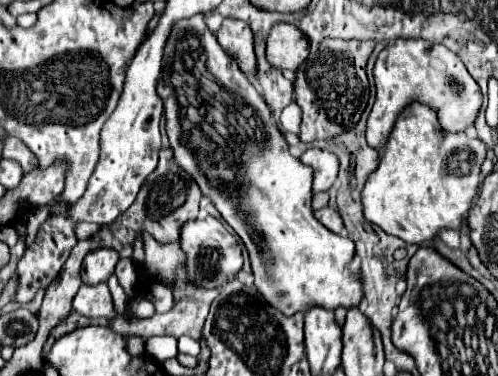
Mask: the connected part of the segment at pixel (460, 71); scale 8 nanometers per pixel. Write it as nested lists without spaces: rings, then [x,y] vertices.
[[[396,40],[394,44],[388,44],[378,54],[378,60],[374,66],[374,82],[376,82],[376,102],[368,116],[368,128],[366,128],[366,142],[374,150],[382,150],[386,146],[398,114],[412,102],[420,102],[420,104],[426,104],[432,110],[436,110],[442,132],[464,132],[468,126],[474,126],[474,120],[482,108],[480,86],[468,74],[462,60],[448,48],[444,48],[440,44],[432,44],[428,40]]]

